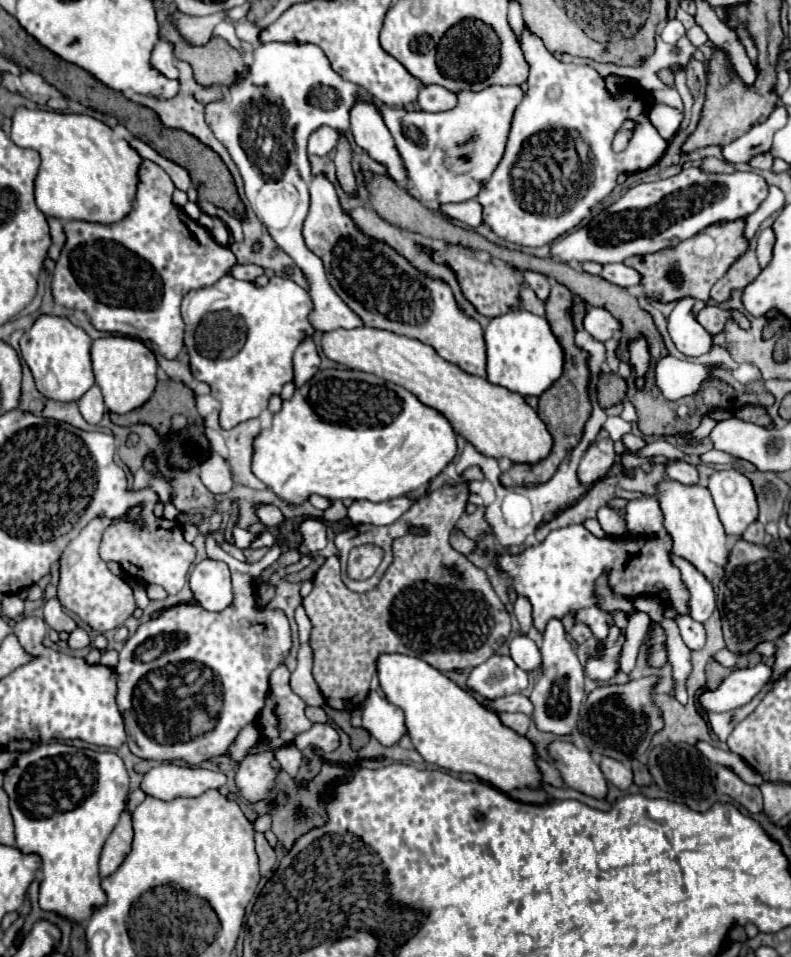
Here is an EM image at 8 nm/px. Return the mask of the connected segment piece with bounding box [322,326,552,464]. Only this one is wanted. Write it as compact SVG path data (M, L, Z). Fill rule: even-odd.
M368 326L352 330L338 328L322 334L322 350L326 358L340 366L370 372L388 382L404 386L422 404L434 408L444 418L448 418L454 432L468 440L484 456L536 464L552 450L550 432L520 394L460 370L456 364L446 362L432 346L422 344L420 340ZM508 428L520 434L508 438Z

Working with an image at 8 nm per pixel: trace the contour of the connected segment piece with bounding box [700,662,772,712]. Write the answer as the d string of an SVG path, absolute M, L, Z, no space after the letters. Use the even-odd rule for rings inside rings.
M758 664L754 668L732 670L730 676L722 680L716 690L704 690L700 704L708 712L726 712L748 704L756 694L760 694L772 680L772 668Z

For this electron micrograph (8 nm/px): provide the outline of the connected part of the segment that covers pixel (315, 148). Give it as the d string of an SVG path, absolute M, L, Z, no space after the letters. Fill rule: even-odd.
M322 126L316 132L312 132L312 136L308 140L308 152L324 156L330 150L334 150L336 140L338 140L338 132L334 128L330 128L330 126Z

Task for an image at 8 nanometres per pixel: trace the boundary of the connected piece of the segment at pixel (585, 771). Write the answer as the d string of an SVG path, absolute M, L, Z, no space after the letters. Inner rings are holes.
M554 740L548 744L548 754L554 760L566 786L580 790L586 796L594 798L606 796L604 774L598 762L590 756L590 752L580 750L570 742Z

